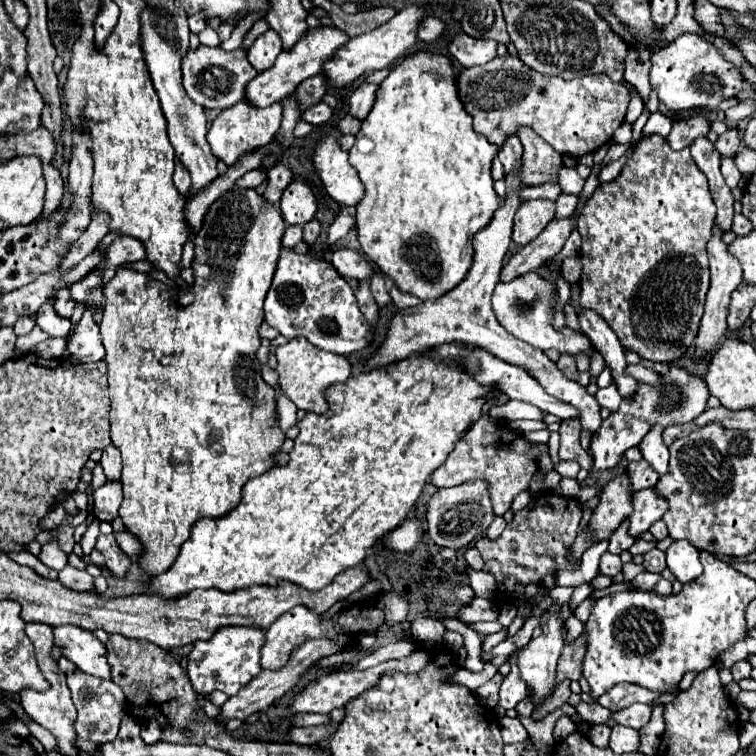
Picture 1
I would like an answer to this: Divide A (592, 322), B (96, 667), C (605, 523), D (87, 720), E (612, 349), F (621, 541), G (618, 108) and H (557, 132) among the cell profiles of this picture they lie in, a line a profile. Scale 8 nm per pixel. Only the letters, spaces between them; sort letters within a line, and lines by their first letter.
A E
B
C
D
F
G H

